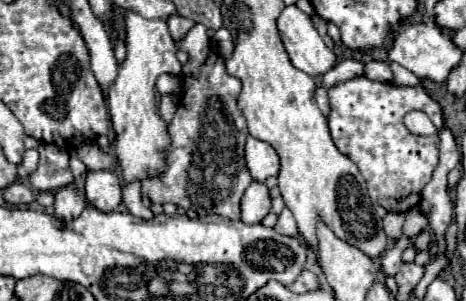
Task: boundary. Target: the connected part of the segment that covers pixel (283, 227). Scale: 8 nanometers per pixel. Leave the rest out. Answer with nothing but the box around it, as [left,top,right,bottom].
[274,208,298,236]

